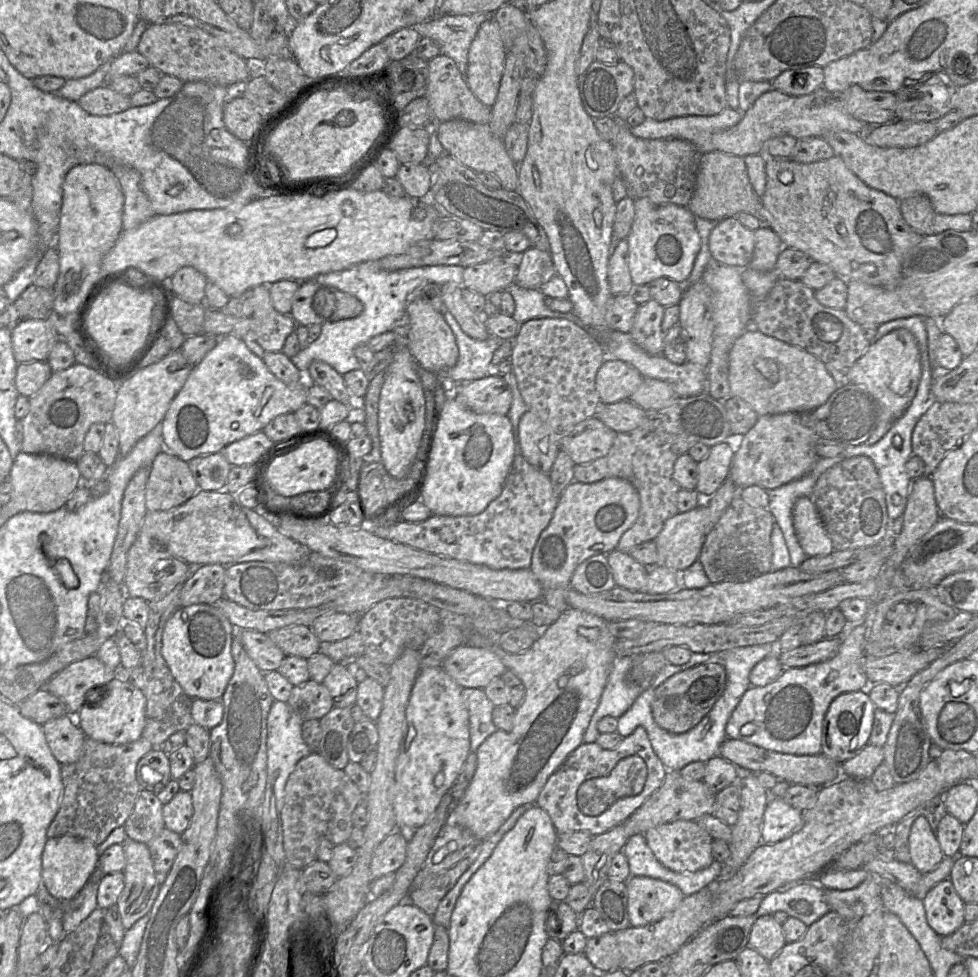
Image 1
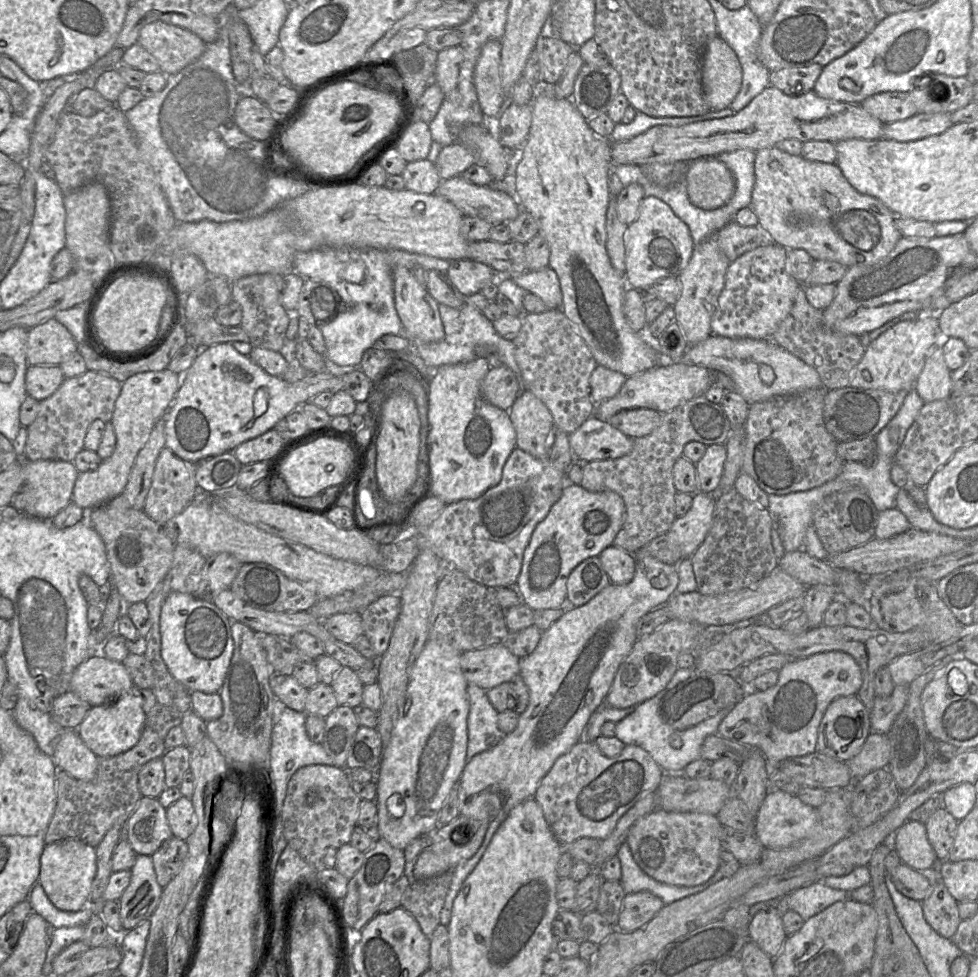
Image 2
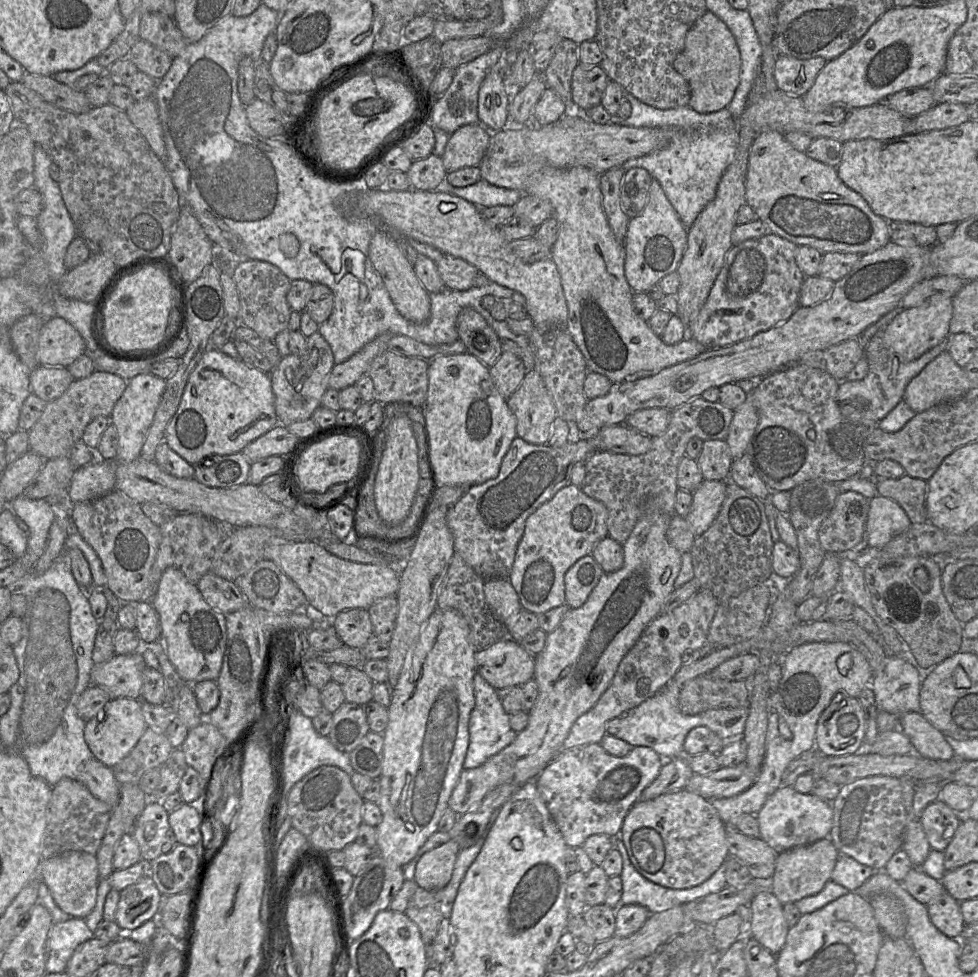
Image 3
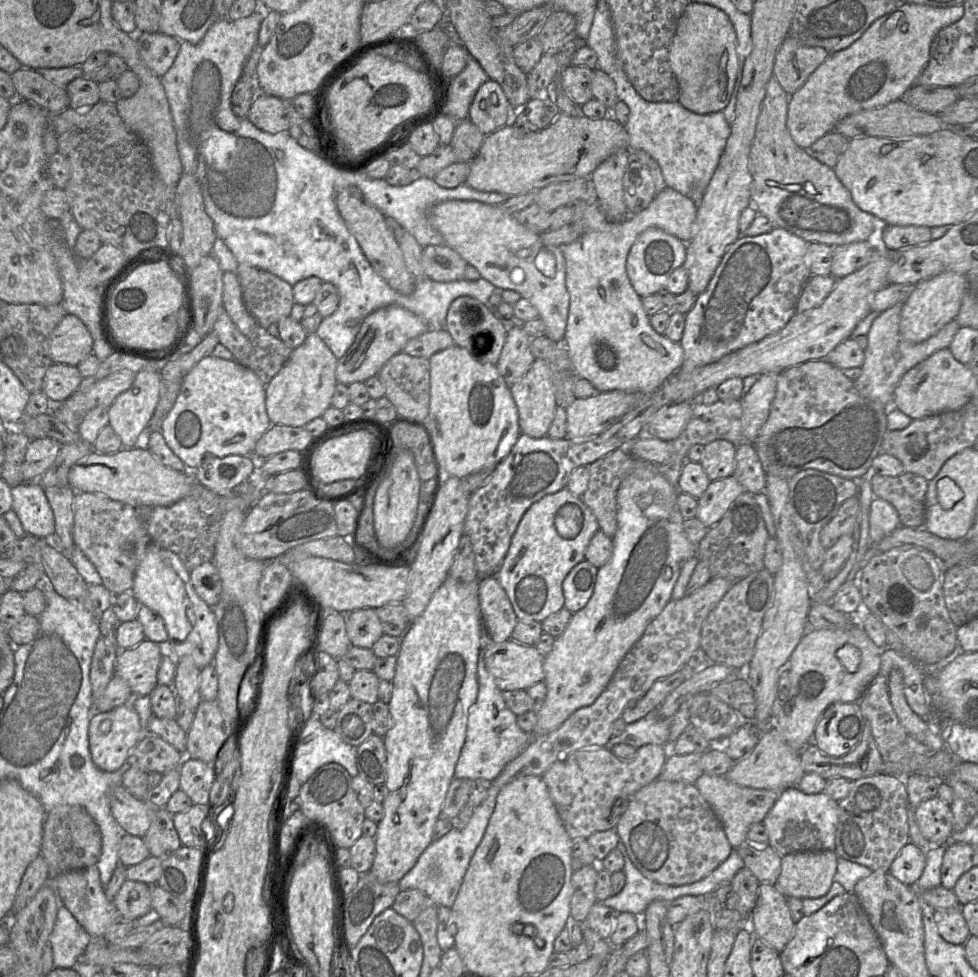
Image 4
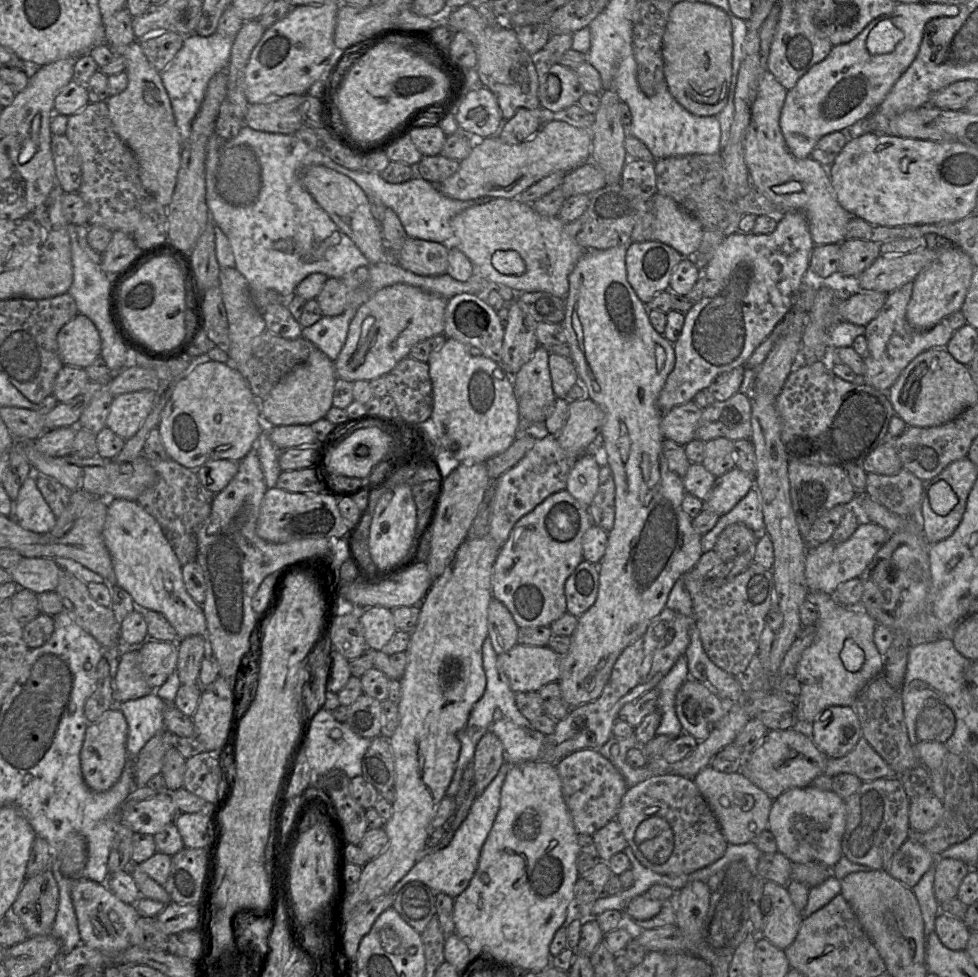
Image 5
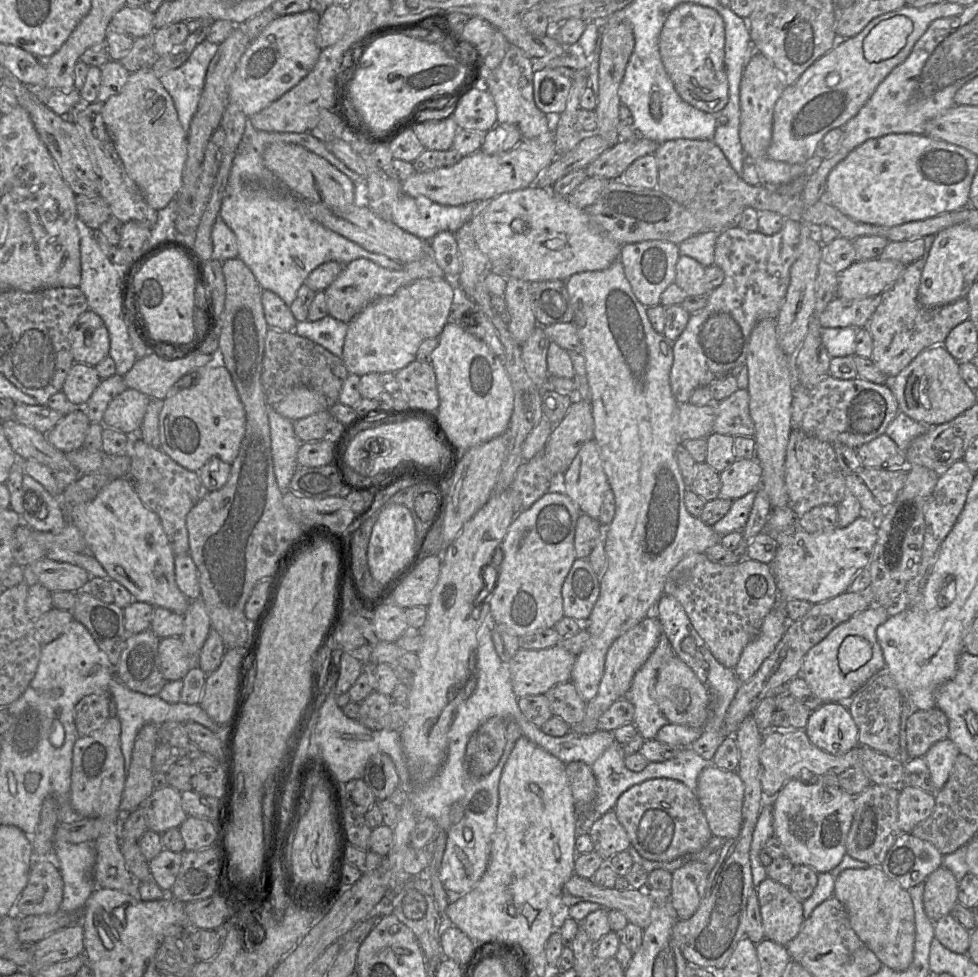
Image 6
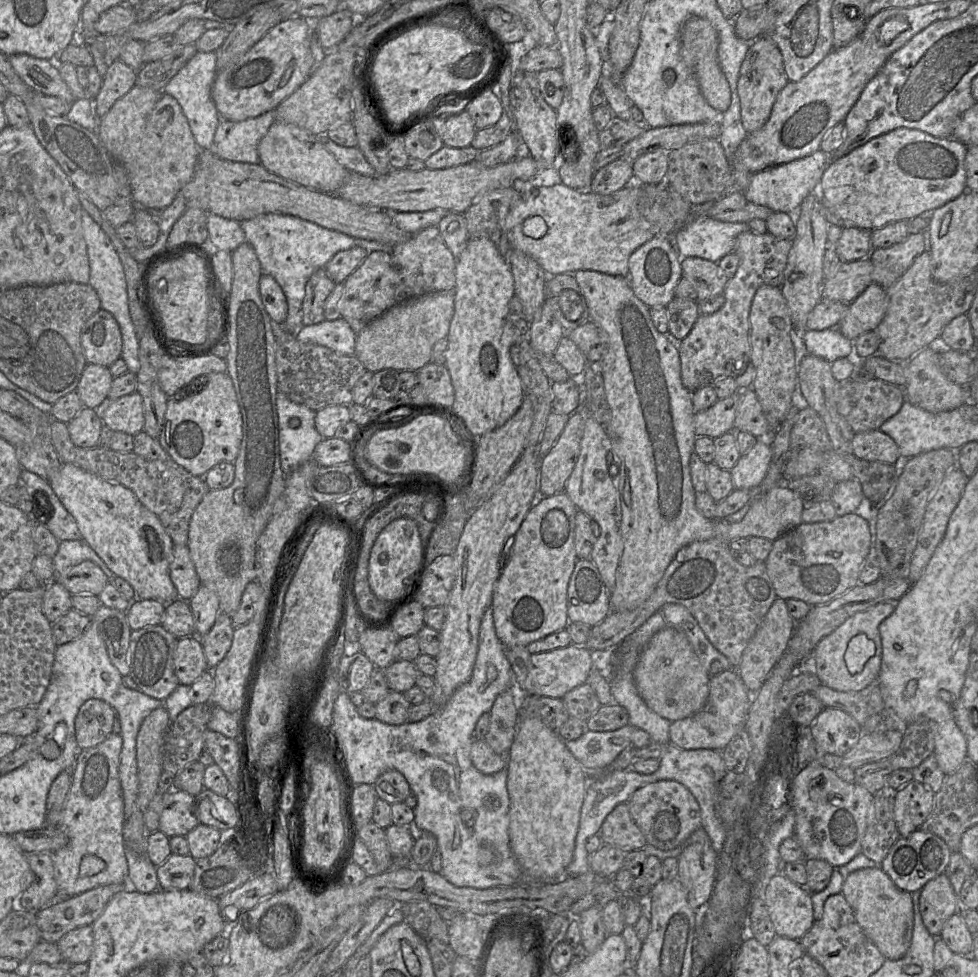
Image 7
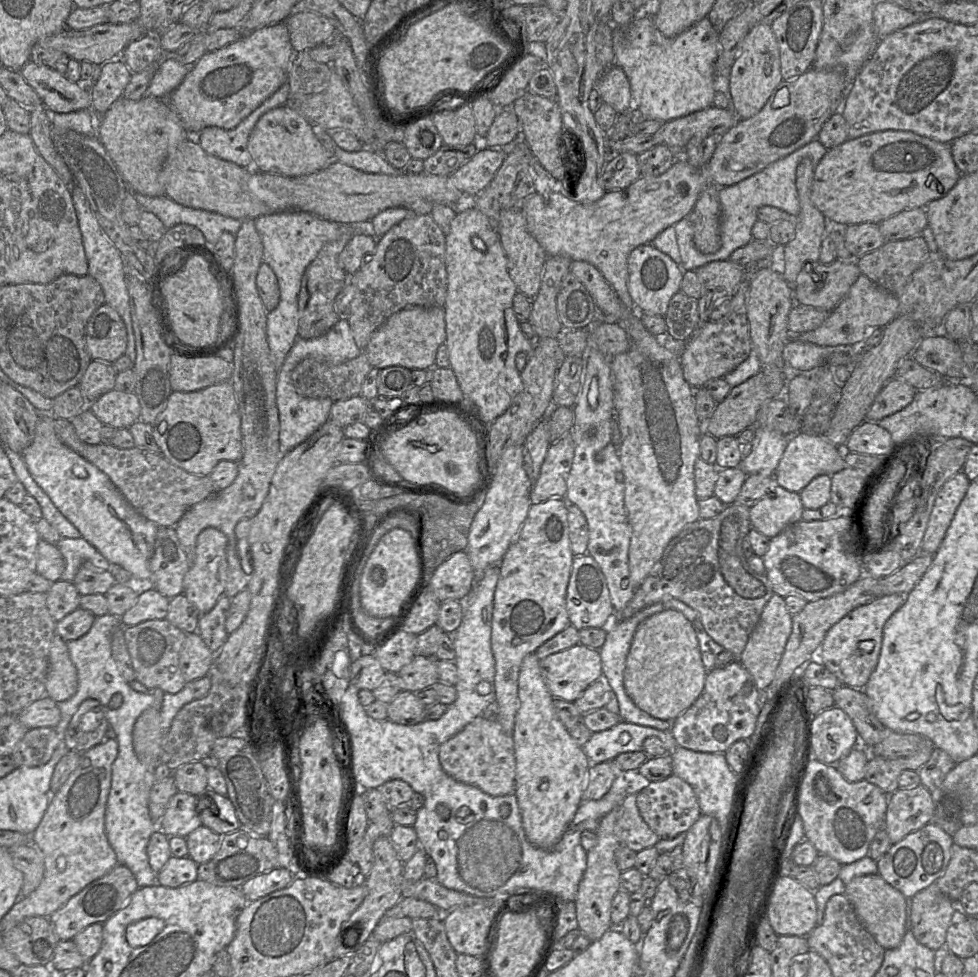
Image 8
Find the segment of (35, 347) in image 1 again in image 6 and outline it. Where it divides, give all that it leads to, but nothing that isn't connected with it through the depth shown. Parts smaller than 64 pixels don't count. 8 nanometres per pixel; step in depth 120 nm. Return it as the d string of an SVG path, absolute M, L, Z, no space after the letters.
M91 309L83 312L70 329L76 363L97 365L109 355L110 336L103 319Z

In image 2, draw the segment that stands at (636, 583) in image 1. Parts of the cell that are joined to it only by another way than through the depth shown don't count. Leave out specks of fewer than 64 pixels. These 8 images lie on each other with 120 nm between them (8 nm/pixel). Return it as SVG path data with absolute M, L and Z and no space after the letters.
M610 545L601 551L598 558L611 583L627 584L633 578L635 573L634 555Z

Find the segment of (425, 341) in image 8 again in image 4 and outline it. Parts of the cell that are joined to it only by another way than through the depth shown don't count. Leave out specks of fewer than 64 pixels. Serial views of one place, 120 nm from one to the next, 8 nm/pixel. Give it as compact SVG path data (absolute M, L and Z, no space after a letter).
M388 305L373 311L363 320L353 344L338 359L337 382L349 385L354 382L365 382L377 376L385 363L401 352L409 340L429 329L422 318L398 305Z

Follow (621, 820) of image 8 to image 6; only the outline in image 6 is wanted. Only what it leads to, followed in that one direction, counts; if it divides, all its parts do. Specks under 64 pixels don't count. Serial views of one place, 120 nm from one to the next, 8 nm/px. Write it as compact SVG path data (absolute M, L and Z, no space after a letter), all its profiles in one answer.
M614 809L595 821L589 834L594 844L594 851L606 861L631 847L629 836L619 822Z

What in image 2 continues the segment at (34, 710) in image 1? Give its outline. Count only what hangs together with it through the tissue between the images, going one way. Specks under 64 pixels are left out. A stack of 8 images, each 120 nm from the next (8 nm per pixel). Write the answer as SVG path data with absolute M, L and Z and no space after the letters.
M67 691L53 701L53 719L63 728L77 729L90 708L76 692Z

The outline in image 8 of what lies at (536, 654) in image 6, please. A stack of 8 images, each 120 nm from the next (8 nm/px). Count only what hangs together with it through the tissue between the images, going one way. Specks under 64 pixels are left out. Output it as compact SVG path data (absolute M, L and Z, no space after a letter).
M580 643L541 659L539 664L551 695L568 702L575 702L590 685L603 677L599 650Z

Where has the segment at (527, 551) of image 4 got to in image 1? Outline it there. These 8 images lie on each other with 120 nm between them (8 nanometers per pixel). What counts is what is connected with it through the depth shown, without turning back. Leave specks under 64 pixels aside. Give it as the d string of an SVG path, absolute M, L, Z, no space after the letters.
M605 478L594 483L572 481L561 493L552 518L541 532L531 556L529 569L542 587L541 601L556 615L569 608L564 600L564 590L569 587L575 569L586 559L601 554L608 554L616 549L622 534L636 521L640 508L637 490L633 485L620 478Z

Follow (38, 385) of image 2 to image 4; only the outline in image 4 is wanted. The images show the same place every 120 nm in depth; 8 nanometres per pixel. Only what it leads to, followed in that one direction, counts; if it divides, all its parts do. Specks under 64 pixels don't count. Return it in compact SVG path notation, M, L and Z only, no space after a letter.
M52 364L46 371L42 392L52 404L60 404L79 388L82 380L77 366Z

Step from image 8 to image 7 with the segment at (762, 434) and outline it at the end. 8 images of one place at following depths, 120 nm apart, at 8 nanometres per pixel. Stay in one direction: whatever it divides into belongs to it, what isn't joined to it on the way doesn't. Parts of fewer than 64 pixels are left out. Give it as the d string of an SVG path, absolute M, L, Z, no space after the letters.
M758 439L753 448L741 455L730 470L734 489L758 490L766 477L771 459L770 441Z

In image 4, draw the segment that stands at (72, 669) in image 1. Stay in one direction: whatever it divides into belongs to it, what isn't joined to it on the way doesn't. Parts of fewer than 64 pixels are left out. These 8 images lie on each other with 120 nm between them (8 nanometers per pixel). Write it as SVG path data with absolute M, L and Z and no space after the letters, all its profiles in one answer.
M144 638L136 648L119 648L115 674L131 688L134 697L150 695L158 685L157 672L162 659L157 642Z

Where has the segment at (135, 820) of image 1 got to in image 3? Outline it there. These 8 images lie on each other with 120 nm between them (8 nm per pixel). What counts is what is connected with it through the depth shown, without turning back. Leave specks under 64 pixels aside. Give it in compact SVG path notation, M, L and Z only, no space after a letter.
M149 799L137 818L130 834L139 846L142 860L151 862L177 844L168 816L162 802Z

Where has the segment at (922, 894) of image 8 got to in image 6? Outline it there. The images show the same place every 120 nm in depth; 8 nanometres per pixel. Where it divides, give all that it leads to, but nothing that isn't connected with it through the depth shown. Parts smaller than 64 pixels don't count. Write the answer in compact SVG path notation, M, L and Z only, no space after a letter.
M944 866L932 872L924 881L924 910L932 922L951 914L958 902L959 882L954 874Z

